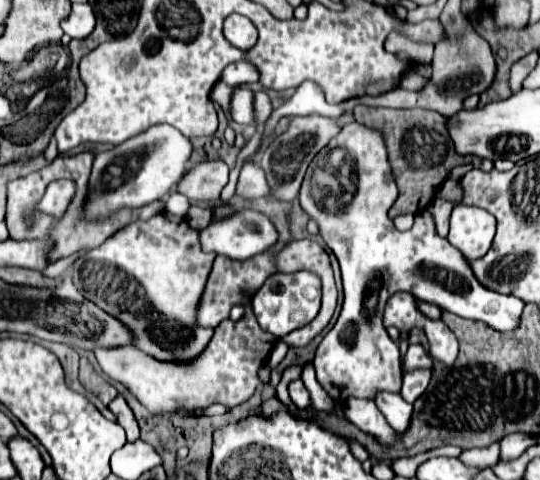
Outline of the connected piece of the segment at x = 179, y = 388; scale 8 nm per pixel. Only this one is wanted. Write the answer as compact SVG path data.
M246 304L244 308L246 314L242 320L238 320L236 324L232 320L224 320L218 324L218 328L214 328L214 336L208 348L190 364L160 362L146 356L144 352L138 352L134 346L96 348L94 354L100 368L110 378L124 384L150 412L192 412L194 408L206 408L216 402L234 408L254 394L260 384L258 370L266 364L272 344L278 342L278 338L258 326L250 304Z

